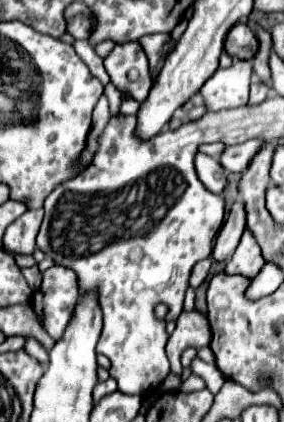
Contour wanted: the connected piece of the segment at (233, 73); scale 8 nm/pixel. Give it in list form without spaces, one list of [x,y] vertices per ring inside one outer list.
[[[235,59],[233,65],[227,69],[219,67],[201,87],[205,109],[219,111],[247,105],[251,75],[253,75],[251,61]]]

